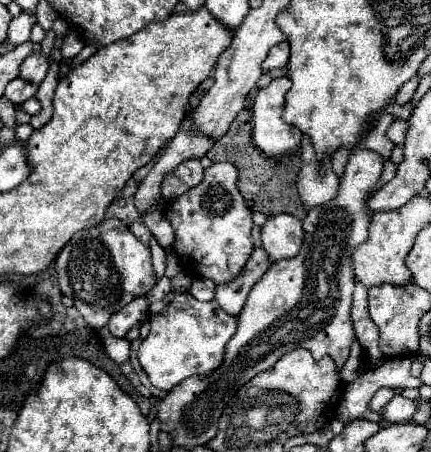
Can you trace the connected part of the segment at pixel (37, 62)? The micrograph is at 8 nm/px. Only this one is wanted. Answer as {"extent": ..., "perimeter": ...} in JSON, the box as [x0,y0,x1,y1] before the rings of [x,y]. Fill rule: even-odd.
{"extent":[19,47,61,85],"perimeter":[[[53,47],[53,51],[51,51],[51,55],[47,57],[43,51],[37,51],[37,53],[31,53],[25,61],[23,61],[23,65],[21,65],[21,71],[19,71],[19,77],[21,79],[25,79],[25,81],[29,81],[29,83],[35,83],[35,85],[39,85],[43,79],[45,79],[45,75],[47,75],[47,71],[49,71],[49,65],[55,61],[55,63],[61,63],[61,51],[57,49],[57,47]]]}

